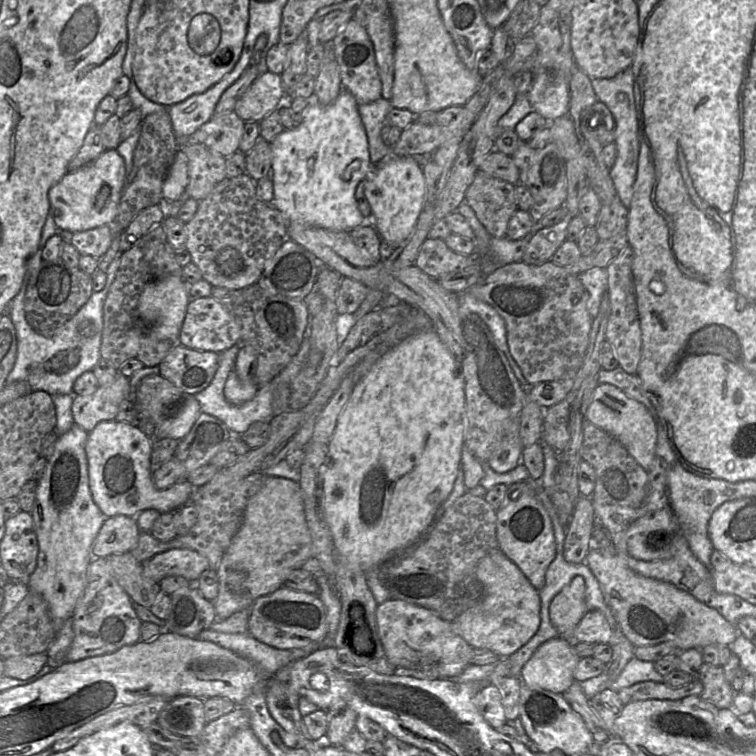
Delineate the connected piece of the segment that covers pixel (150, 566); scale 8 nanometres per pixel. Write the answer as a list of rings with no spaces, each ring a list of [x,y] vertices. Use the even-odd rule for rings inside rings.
[[[186,548],[158,553],[142,564],[144,577],[157,583],[167,576],[182,576],[195,583],[205,570],[210,569],[206,557]]]

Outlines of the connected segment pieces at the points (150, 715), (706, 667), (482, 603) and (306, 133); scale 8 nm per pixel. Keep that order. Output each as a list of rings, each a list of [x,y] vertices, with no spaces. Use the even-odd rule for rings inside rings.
[[[147,696],[135,704],[118,707],[78,727],[56,741],[51,749],[53,753],[67,750],[84,737],[120,722],[129,721],[139,726],[158,722],[159,715],[169,700],[171,699],[162,696]]]
[[[704,662],[700,668],[701,697],[718,708],[733,709],[735,691],[726,680],[724,668]]]
[[[500,549],[490,551],[476,567],[481,584],[480,600],[452,621],[455,630],[473,648],[490,650],[507,658],[524,646],[538,631],[541,622],[541,600],[537,590]]]
[[[346,89],[328,105],[317,102],[315,94],[309,99],[310,102],[303,112],[302,122],[293,129],[285,129],[271,142],[274,199],[267,203],[273,203],[287,221],[350,232],[367,220],[358,208],[356,189],[375,168],[370,159],[368,138],[360,116],[359,104]]]

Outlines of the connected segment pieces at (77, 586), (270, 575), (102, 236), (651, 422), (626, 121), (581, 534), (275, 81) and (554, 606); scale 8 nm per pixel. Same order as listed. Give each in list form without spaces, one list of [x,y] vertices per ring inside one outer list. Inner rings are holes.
[[[76,423],[55,443],[42,477],[37,481],[32,515],[39,544],[37,566],[28,587],[42,596],[55,622],[55,636],[61,624],[72,618],[87,583],[87,569],[92,560],[92,545],[105,515],[95,504],[89,487],[86,442],[88,432]]]
[[[266,476],[262,487],[248,500],[242,523],[217,568],[219,590],[218,596],[213,600],[217,619],[226,619],[233,613],[252,606],[257,598],[282,587],[288,574],[301,568],[312,555],[312,538],[299,482],[284,477]]]
[[[109,225],[74,232],[71,243],[81,255],[103,257],[114,242],[113,230]]]
[[[599,383],[586,412],[588,421],[616,438],[637,462],[649,471],[658,440],[658,425],[650,410],[614,384]]]
[[[632,66],[610,79],[592,79],[592,85],[599,101],[604,102],[613,113],[616,121],[617,158],[610,174],[618,197],[629,208],[632,202],[633,186],[638,173],[640,154],[639,121],[635,99],[635,77]]]
[[[580,496],[566,528],[564,558],[567,562],[585,562],[596,526],[597,518],[590,497]]]
[[[262,73],[236,102],[234,111],[245,121],[262,121],[290,99],[285,95],[281,74]]]
[[[576,576],[552,600],[549,614],[558,636],[572,641],[575,628],[588,612],[585,590],[584,578]]]

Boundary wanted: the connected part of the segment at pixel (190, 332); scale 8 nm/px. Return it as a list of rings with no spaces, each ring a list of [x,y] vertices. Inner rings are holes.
[[[213,296],[191,299],[179,335],[179,344],[220,353],[241,341],[235,317]]]

